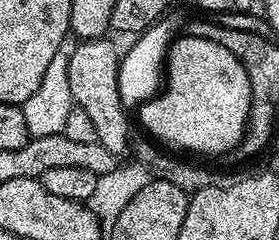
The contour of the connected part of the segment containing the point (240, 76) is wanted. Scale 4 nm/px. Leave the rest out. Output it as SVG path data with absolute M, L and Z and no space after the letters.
M179 35L167 52L165 88L151 100L139 106L137 114L139 114L140 123L148 129L146 132L164 146L180 145L191 153L222 155L239 146L239 142L243 140L243 133L247 130L247 122L251 119L249 75L237 59L237 55L221 47L221 43L213 43L209 39L190 35Z

